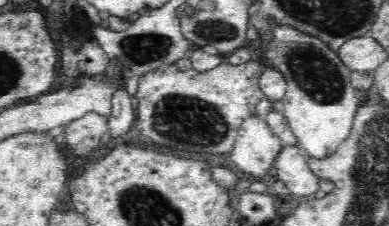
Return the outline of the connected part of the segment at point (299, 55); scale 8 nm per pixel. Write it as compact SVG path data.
M276 25L272 29L272 34L274 34L274 39L267 43L267 47L264 47L262 53L270 65L278 68L286 81L286 90L278 99L277 108L283 113L286 123L295 137L296 145L303 154L308 159L324 159L326 156L332 155L348 135L355 117L356 106L360 101L356 95L357 89L350 84L351 70L337 58L335 51L326 47L321 39L300 33L285 25Z

